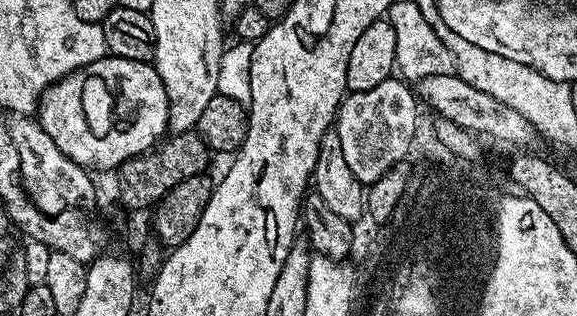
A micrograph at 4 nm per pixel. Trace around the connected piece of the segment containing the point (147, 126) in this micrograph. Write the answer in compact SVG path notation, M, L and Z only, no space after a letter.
M110 54L49 85L40 96L37 109L37 122L43 132L57 142L57 150L88 170L115 170L132 156L152 151L168 131L168 118L169 98L165 94L165 82L161 82L161 74L157 74L154 63Z

